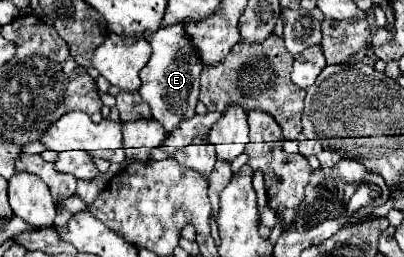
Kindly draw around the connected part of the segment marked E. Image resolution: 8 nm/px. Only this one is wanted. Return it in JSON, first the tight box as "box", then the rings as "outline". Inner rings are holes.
{"box":[139,26,201,132],"outline":[[[165,26],[155,34],[147,34],[145,40],[151,44],[153,54],[147,66],[143,68],[143,86],[139,88],[139,94],[151,106],[153,118],[165,128],[165,132],[171,132],[175,130],[175,126],[179,126],[179,122],[195,116],[201,66],[199,62],[195,62],[191,46],[183,42],[183,26]]]}

